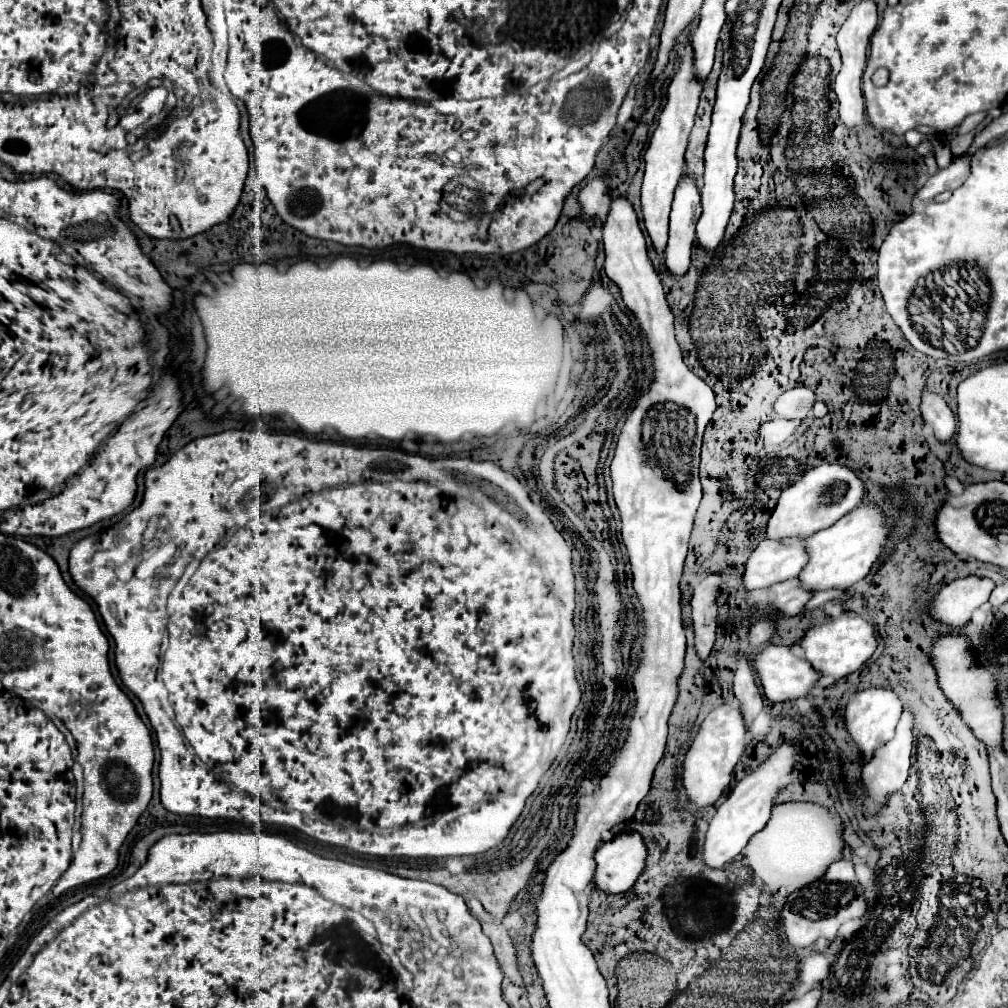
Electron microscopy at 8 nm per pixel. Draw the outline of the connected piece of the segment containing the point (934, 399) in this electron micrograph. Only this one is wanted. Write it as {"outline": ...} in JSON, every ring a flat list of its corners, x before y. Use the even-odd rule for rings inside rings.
{"outline":[[925,392,921,402,921,414,925,424,933,428,933,434,939,442,947,442,955,436,955,430,957,430,955,414,949,410,949,406,941,396,933,392]]}

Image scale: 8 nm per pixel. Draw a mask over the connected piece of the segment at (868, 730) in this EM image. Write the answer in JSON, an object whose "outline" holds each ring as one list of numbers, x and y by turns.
{"outline":[[867,688,851,698,845,708,845,728,859,750,859,760,867,764,875,750,893,738,893,730,901,716,901,700,893,690,887,688]]}

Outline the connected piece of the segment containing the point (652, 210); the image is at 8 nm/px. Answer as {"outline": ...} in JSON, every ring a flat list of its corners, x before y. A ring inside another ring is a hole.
{"outline":[[687,44,685,54,681,58,681,68,673,76,669,90,667,90,667,106,663,108,659,116,659,126,655,128,649,148,645,152,645,178,641,186,641,208,643,208,643,222,649,232,649,238,653,242,653,248,657,254,665,252,667,246,667,230,669,230,669,210,673,202,673,192,679,184,679,178,683,176,685,168,685,148,687,148,687,138,693,128,693,118,695,110,699,104,699,94,701,94,701,84,693,78,693,66,691,66,691,46]]}

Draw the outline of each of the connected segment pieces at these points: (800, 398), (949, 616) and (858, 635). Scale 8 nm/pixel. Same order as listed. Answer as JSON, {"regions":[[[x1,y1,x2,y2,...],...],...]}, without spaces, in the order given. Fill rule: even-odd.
{"regions":[[[793,388,783,392,777,402,773,404,773,410,779,418,787,420,803,420,809,412,811,406,815,404,815,394,807,388]],[[967,576,961,580,953,580,951,584,943,586,935,596,931,616,951,626,951,630,959,630,971,618,971,612,987,602,993,588,995,582,991,578]],[[845,614,839,620,831,620,823,626,813,626,805,632,799,642,803,650,803,658,817,670,821,676,835,676,837,680,849,676,857,668,861,668,877,648,875,632,869,622,859,618,857,614]]]}

